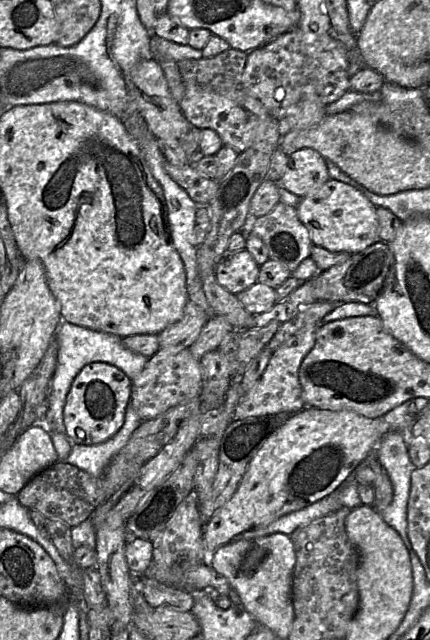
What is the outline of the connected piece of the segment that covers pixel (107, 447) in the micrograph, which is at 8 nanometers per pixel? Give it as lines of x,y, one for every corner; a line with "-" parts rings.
129,400
124,423
117,433
100,444
72,445
65,463
77,467
92,477
102,477
113,457
127,444
141,422

